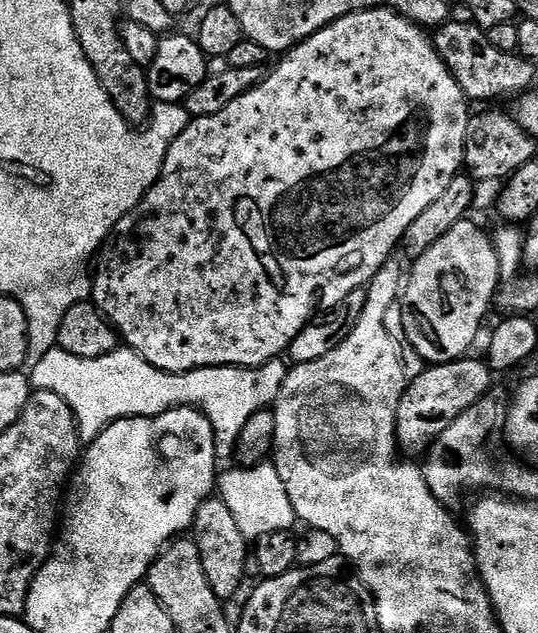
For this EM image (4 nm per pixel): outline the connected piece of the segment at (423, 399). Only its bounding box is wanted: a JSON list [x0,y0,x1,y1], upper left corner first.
[397,355,494,458]

